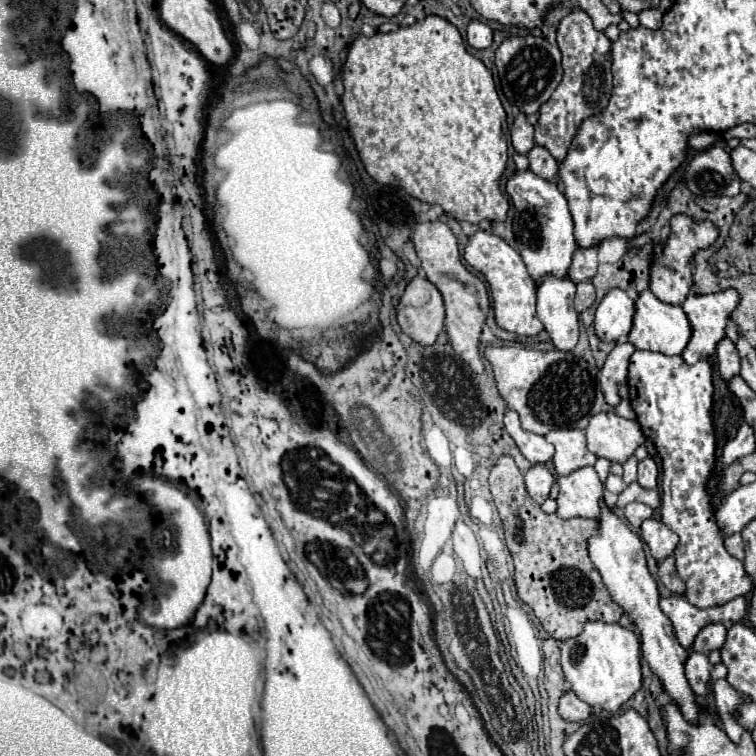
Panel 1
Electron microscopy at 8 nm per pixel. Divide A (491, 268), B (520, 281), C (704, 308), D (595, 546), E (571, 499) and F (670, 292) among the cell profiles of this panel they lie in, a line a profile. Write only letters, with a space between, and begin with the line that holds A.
A B
C
D
E
F

